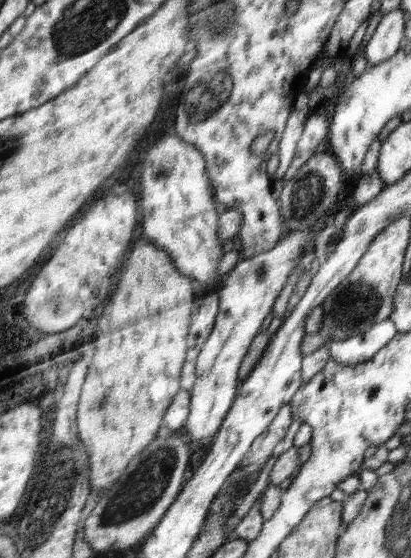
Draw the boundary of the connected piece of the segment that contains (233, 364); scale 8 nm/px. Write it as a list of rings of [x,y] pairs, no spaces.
[[[317,221],[308,230],[291,230],[288,236],[282,237],[269,251],[249,259],[240,259],[224,274],[217,291],[219,309],[215,325],[195,360],[197,379],[190,391],[190,413],[183,430],[188,435],[188,440],[197,447],[207,447],[220,431],[220,425],[235,404],[239,368],[253,339],[260,333],[287,278],[304,255],[305,243],[316,238],[325,227],[325,224]]]

